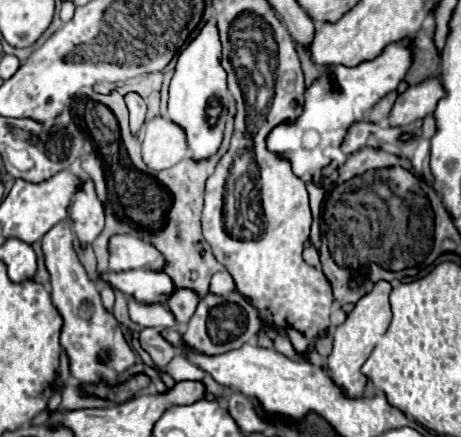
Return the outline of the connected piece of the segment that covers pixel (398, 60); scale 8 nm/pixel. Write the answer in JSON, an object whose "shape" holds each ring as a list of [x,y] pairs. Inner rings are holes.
{"shape":[[[409,40],[403,44],[391,44],[375,62],[363,62],[363,66],[355,66],[355,70],[347,70],[347,66],[333,66],[329,72],[321,72],[321,76],[305,88],[301,112],[295,120],[287,120],[277,124],[265,138],[267,150],[279,154],[287,162],[291,162],[293,174],[301,180],[317,178],[329,162],[329,156],[323,156],[323,150],[329,146],[339,148],[347,136],[347,130],[363,120],[363,114],[371,110],[385,94],[393,92],[399,82],[405,78],[405,72],[411,66],[411,48]]]}

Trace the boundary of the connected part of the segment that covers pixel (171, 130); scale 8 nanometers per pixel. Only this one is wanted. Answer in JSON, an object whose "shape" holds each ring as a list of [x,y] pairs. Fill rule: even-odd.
{"shape":[[[153,118],[145,124],[143,162],[153,170],[167,170],[187,158],[187,142],[183,130],[167,118]]]}

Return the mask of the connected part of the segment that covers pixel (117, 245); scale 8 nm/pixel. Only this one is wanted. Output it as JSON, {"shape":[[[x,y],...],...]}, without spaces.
{"shape":[[[113,234],[107,244],[109,270],[123,272],[133,268],[149,268],[161,256],[151,244],[143,242],[137,234]]]}

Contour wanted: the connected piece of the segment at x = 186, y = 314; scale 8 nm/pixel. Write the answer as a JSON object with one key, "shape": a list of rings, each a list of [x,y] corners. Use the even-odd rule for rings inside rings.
{"shape":[[[175,290],[175,298],[171,298],[171,302],[167,302],[167,308],[173,312],[177,324],[187,324],[191,314],[195,312],[195,306],[199,302],[197,294],[191,294],[191,290]]]}

